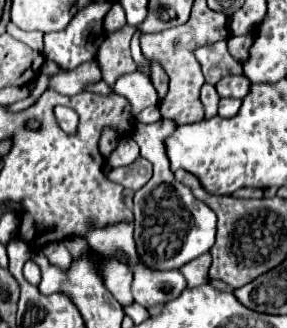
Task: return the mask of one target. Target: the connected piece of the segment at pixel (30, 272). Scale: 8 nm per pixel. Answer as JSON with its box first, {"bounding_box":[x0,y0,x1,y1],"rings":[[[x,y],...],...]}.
{"bounding_box":[25,260,41,286],"rings":[[[33,260],[25,262],[25,278],[27,278],[31,284],[35,284],[35,286],[41,282],[41,270],[39,270],[39,266],[37,266]]]}

